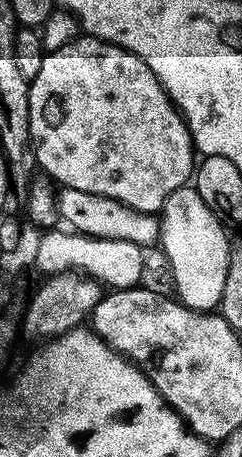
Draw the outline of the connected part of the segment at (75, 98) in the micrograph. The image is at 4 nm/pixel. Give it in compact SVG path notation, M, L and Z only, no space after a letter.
M78 37L63 49L50 51L46 54L42 68L39 69L39 77L35 77L29 85L29 108L31 109L31 141L33 152L37 158L37 166L54 184L71 189L81 189L83 193L91 193L99 197L107 197L111 201L117 201L125 207L135 211L141 211L144 215L152 215L160 212L161 207L175 193L175 189L186 186L190 182L195 171L195 148L193 138L189 135L189 128L185 120L181 118L181 112L173 106L168 93L161 88L161 83L151 73L151 69L137 55L133 55L127 49L116 47L114 43L104 43L101 39L92 37Z

